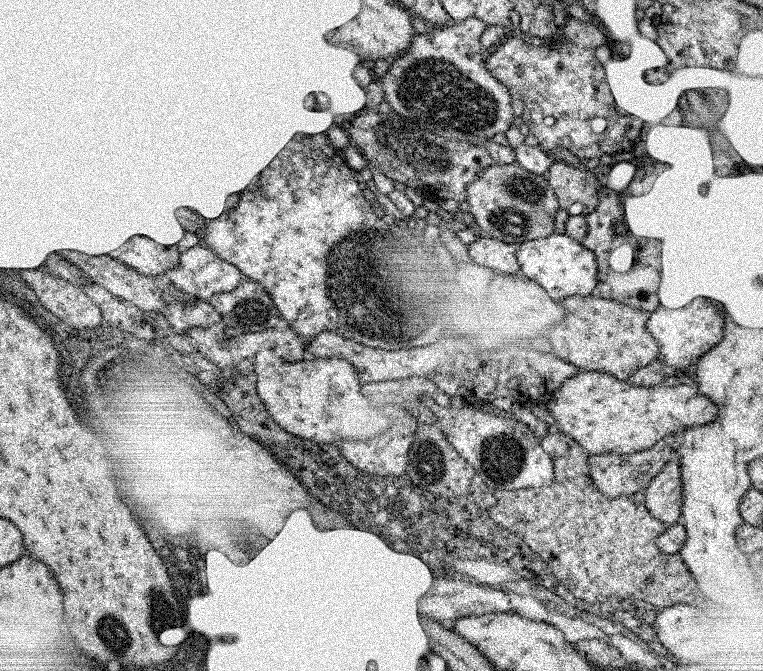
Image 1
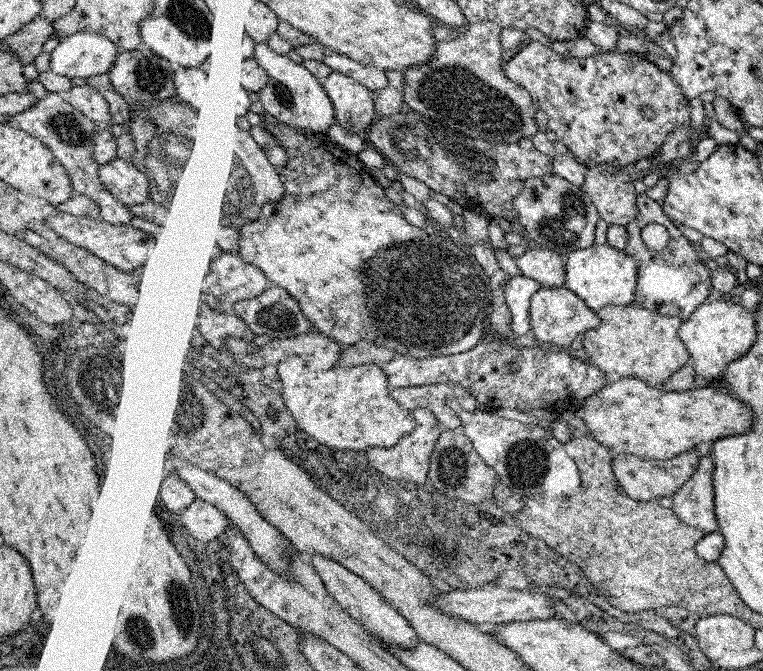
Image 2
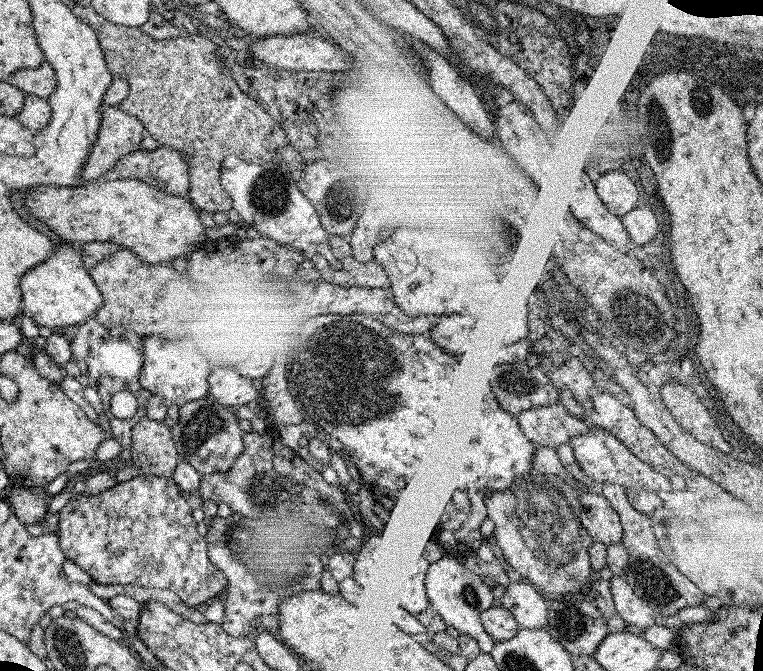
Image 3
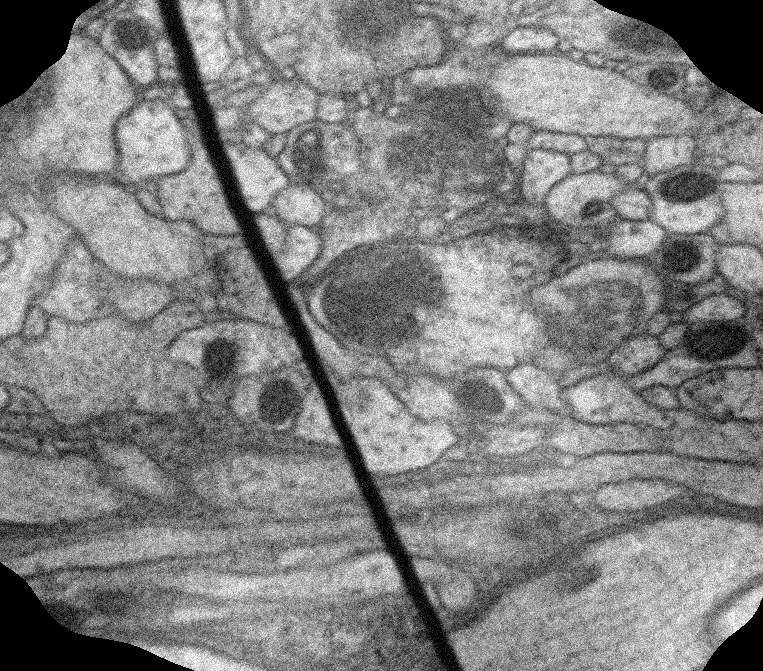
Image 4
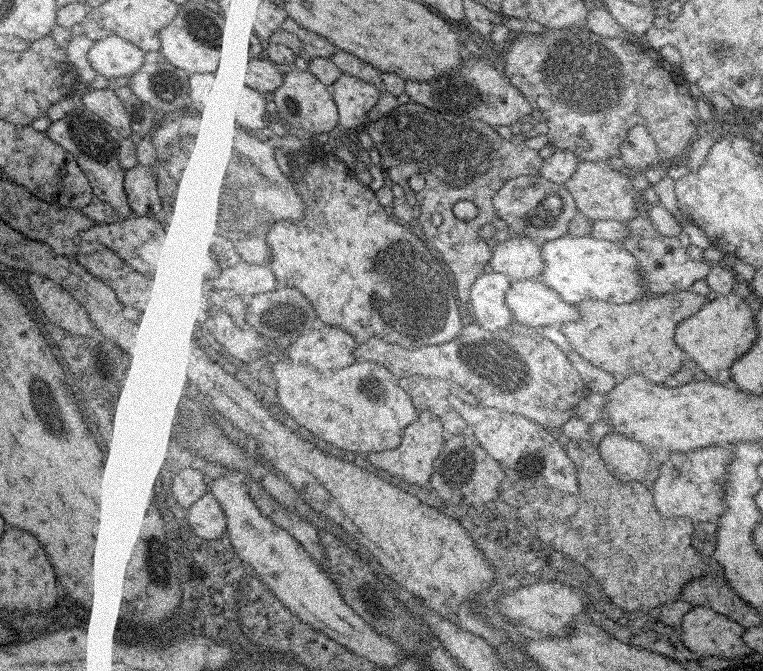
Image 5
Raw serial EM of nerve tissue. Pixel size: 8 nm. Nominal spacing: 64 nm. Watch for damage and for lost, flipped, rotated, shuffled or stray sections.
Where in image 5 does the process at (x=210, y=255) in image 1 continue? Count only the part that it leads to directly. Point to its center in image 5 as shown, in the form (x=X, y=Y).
(x=247, y=280)

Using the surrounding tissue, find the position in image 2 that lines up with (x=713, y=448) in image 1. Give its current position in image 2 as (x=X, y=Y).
(x=741, y=455)

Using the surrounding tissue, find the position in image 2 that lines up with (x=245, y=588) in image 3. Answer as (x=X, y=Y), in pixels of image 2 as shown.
(x=481, y=65)

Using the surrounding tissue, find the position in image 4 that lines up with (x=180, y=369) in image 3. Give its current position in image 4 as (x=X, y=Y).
(x=249, y=186)

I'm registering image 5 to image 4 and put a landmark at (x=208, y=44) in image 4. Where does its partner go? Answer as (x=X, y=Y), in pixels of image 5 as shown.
(x=704, y=182)

